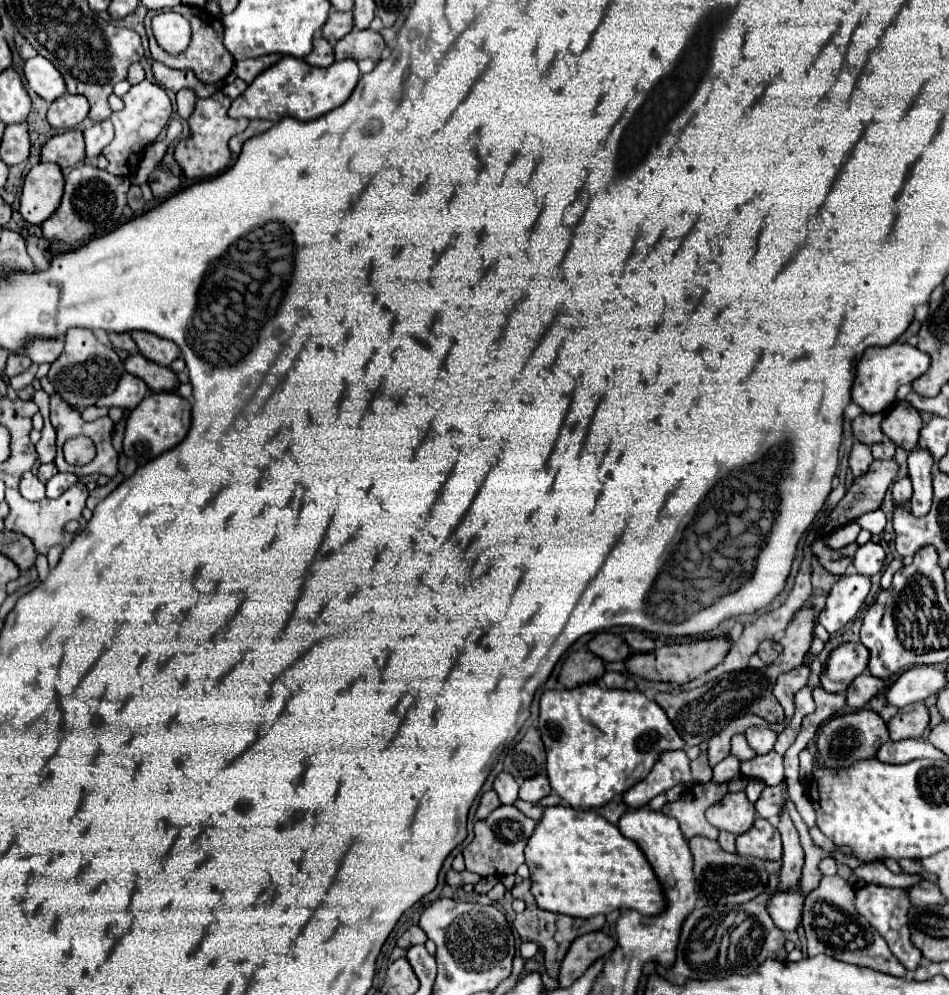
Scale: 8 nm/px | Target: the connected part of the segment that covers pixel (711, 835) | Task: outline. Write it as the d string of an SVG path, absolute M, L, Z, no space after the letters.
M711 782L695 784L687 788L679 800L667 802L661 812L665 816L673 816L679 822L685 840L693 836L705 836L709 840L717 840L719 830L705 820L705 810L717 804L725 796L725 792L727 786L717 786Z

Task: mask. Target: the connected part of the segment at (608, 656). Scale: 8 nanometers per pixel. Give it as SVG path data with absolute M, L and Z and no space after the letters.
M601 632L601 634L595 634L591 640L589 640L589 650L599 656L601 660L607 660L607 662L617 662L617 660L625 660L631 650L629 646L625 644L623 638L619 638L617 634L613 632Z

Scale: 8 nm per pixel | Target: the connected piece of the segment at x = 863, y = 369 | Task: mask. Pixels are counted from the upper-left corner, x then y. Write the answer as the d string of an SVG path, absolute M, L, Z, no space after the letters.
M891 344L891 346L873 346L867 348L863 358L857 364L857 376L853 384L853 402L859 404L867 414L879 414L887 412L895 404L895 394L901 384L911 384L915 378L925 374L929 370L931 358L929 354L921 352L915 346L909 344Z

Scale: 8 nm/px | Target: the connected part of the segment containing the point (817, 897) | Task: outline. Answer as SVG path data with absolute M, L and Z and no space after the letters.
M823 876L819 890L813 890L803 908L803 928L807 934L807 954L827 954L835 960L867 966L883 974L905 976L905 966L893 958L879 932L853 908L853 888L841 876Z

